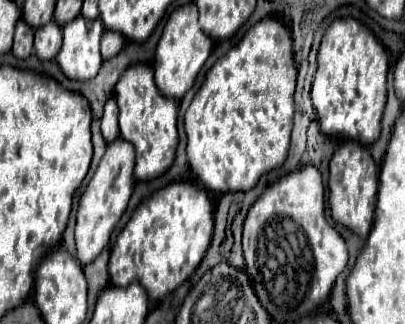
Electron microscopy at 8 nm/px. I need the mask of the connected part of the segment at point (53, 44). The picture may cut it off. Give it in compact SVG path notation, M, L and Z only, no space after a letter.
M49 22L35 30L35 54L43 62L55 60L61 50L61 26L57 22Z

